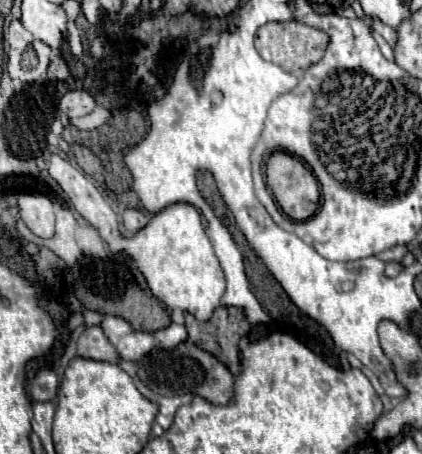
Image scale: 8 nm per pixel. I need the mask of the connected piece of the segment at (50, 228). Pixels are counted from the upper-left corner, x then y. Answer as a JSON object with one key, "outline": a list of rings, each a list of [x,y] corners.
{"outline":[[[22,194],[18,198],[20,216],[24,224],[38,236],[48,238],[54,234],[54,208],[52,200],[44,194]]]}

